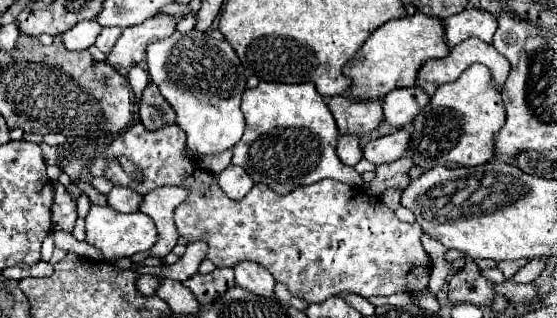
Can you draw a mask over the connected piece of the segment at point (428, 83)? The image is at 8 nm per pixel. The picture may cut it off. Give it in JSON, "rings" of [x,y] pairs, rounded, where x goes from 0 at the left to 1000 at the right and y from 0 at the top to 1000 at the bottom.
{"rings":[[[837,119],[815,151],[808,151],[804,176],[761,195],[750,220],[747,270],[754,270],[768,302],[779,302],[786,270],[822,252],[826,233],[851,195],[873,201],[883,226],[887,258],[901,277],[901,264],[912,245],[916,201],[898,164],[887,157],[883,138],[873,138],[858,119]]]}

